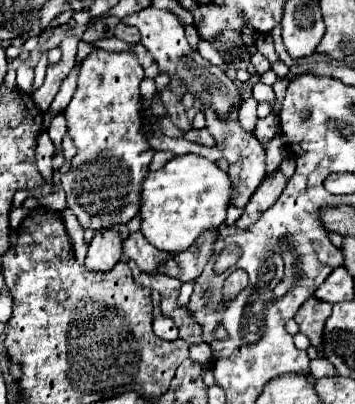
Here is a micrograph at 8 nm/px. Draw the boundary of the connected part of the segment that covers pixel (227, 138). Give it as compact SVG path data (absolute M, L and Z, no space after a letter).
M201 108L207 116L207 130L209 134L215 138L215 146L221 150L223 158L229 162L229 178L231 178L231 184L233 184L233 196L231 196L231 206L235 208L245 208L245 204L249 202L251 194L255 192L255 188L261 184L261 180L265 178L265 150L263 146L259 144L259 140L245 132L237 120L237 114L233 110L231 118L229 120L219 120L219 116L215 114L215 110L211 108Z

